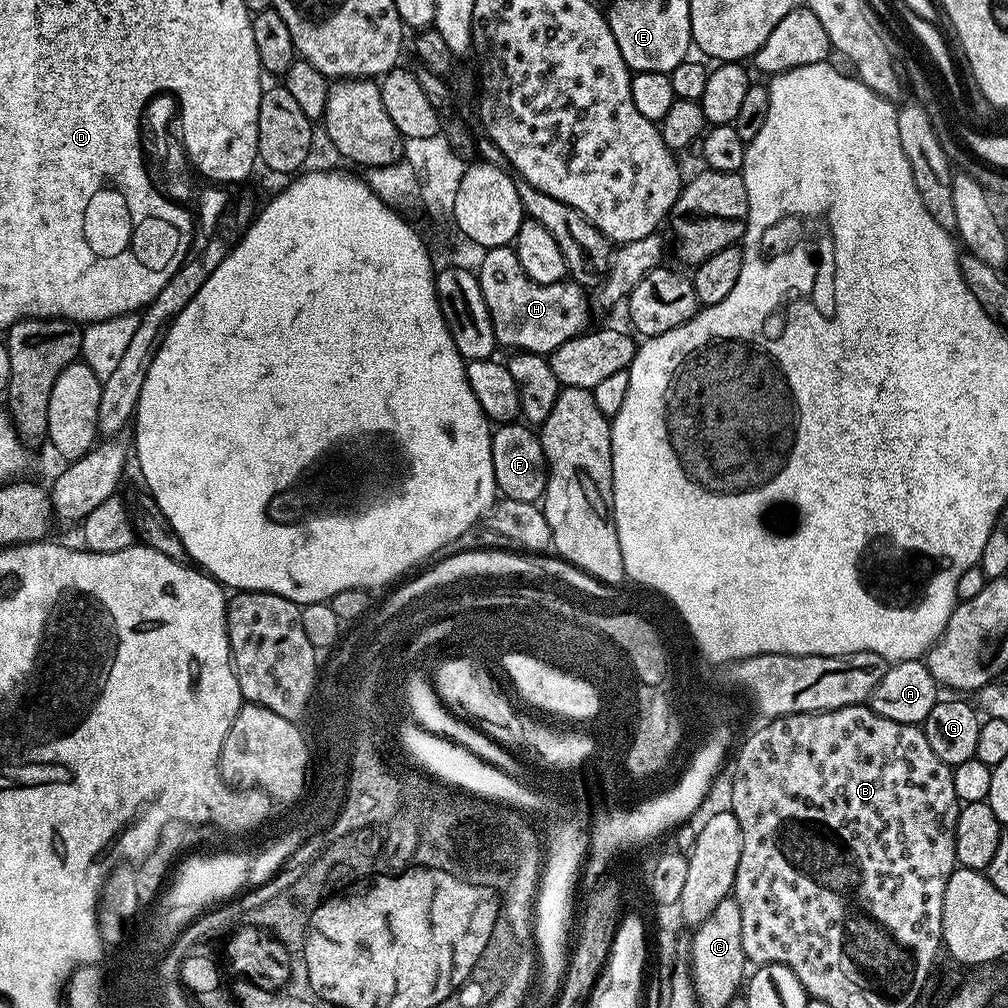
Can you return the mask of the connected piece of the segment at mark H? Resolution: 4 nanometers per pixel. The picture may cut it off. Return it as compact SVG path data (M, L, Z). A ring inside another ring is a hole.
M512 246L489 248L483 255L484 257L480 260L480 268L478 267L478 279L482 298L486 302L492 319L496 343L501 349L512 348L508 350L551 354L558 345L571 340L585 327L583 324L584 318L588 314L588 304L584 298L585 289L579 283L539 284L534 282L522 270L522 266L518 262L518 254L515 247Z

